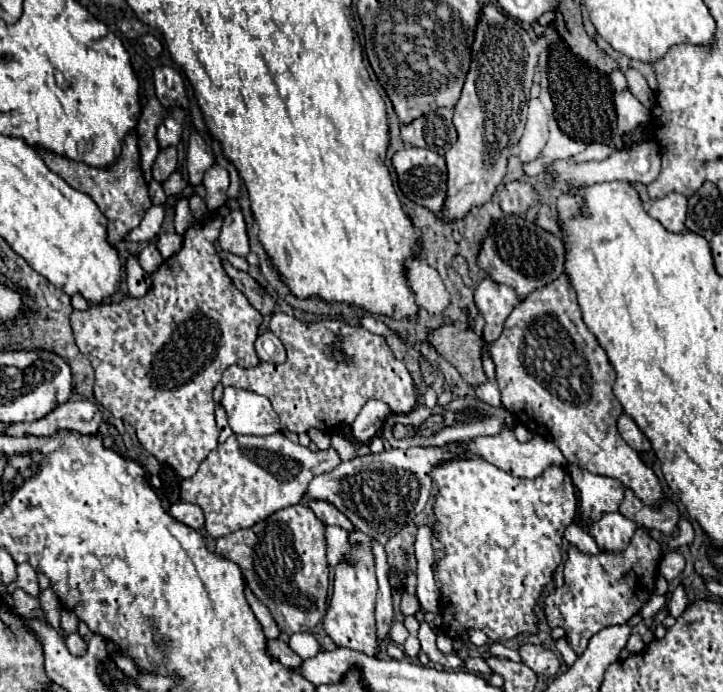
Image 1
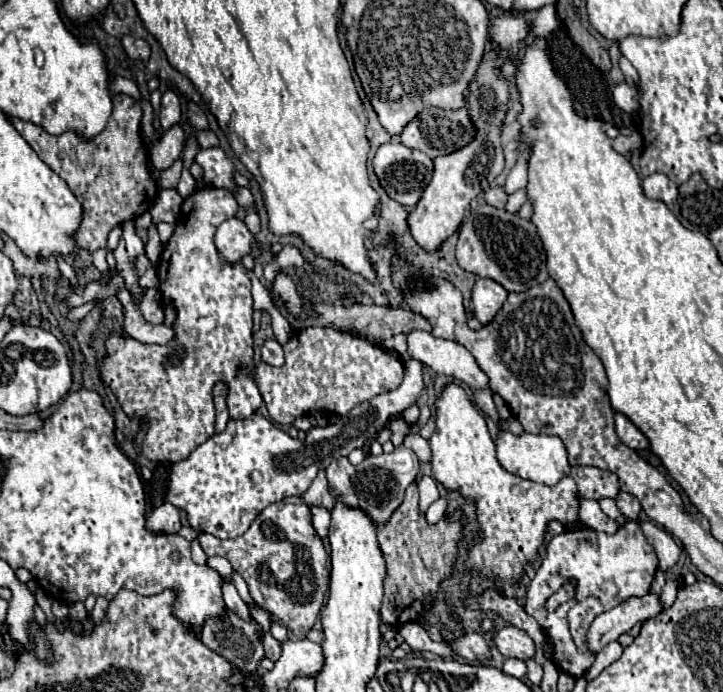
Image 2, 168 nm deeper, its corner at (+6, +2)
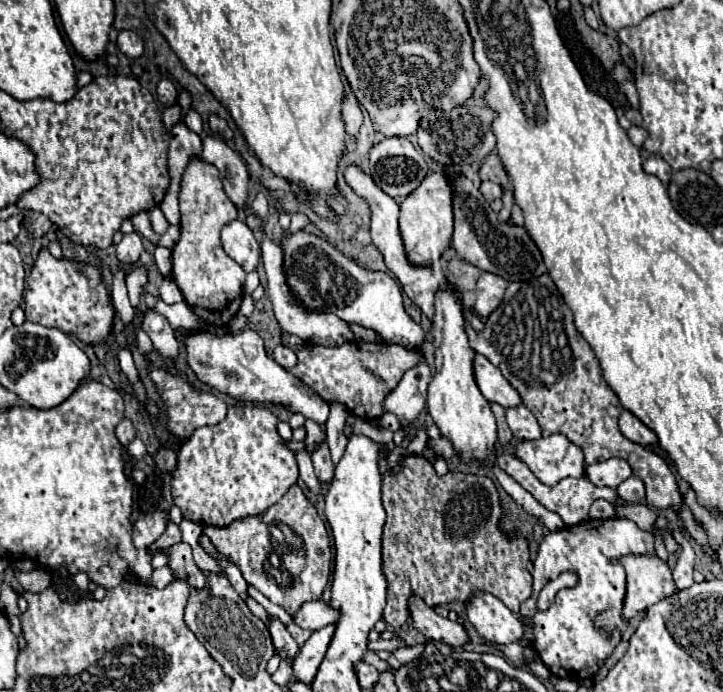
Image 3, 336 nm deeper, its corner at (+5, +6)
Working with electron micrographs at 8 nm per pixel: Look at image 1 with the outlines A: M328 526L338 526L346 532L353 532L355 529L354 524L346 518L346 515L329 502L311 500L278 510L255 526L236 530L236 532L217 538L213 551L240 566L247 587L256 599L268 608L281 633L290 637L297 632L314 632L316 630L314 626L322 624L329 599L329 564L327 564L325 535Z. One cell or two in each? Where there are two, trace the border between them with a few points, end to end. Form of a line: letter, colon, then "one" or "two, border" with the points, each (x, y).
A: two, border (307, 502), (306, 504), (311, 511), (325, 527)

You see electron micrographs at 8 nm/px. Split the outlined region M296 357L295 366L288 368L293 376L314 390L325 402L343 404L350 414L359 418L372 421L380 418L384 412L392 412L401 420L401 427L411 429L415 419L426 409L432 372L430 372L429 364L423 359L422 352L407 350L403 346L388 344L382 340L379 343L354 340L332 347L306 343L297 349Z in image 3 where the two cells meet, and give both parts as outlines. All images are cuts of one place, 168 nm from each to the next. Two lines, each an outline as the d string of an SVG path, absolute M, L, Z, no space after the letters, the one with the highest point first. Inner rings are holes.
M354 340L332 347L306 343L300 349L297 349L296 357L295 366L288 368L288 371L293 376L296 376L299 381L314 390L325 402L343 404L350 414L370 421L381 417L384 413L382 402L385 396L395 389L395 386L401 381L401 378L403 378L409 368L417 365L424 358L422 352L407 350L403 346L388 344L388 342L382 340L379 343Z
M424 359L409 368L382 402L384 412L395 414L401 420L401 427L413 428L415 419L426 409L428 386L432 379L429 368Z

